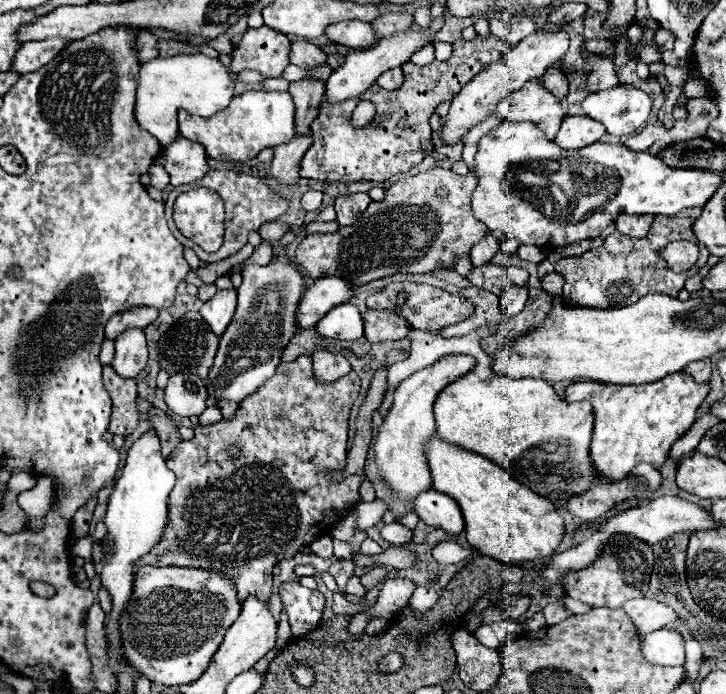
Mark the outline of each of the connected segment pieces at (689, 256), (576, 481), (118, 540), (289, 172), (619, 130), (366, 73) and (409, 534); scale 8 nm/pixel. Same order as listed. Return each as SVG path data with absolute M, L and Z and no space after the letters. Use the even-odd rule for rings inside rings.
M675 242L675 244L667 244L665 250L661 248L659 256L665 258L665 262L673 272L687 272L697 262L699 250L695 242Z
M495 324L495 326L481 326L481 328L473 330L473 332L469 332L467 336L457 336L457 338L449 338L449 340L443 338L443 336L439 336L437 332L431 334L431 336L427 336L425 348L427 348L427 342L453 342L453 352L459 352L459 354L475 354L475 358L477 358L475 368L473 368L467 376L457 378L457 380L451 382L445 390L439 392L439 396L437 396L437 406L435 406L437 434L439 434L441 440L445 440L445 442L451 442L451 444L455 444L455 446L459 446L459 448L463 448L463 450L469 450L469 452L475 452L475 454L479 454L479 456L489 458L491 462L495 462L495 464L499 464L501 468L505 468L517 482L525 484L525 486L531 488L533 492L537 492L537 494L541 494L541 496L545 496L545 498L549 498L549 500L553 500L553 502L571 498L573 494L581 494L581 490L587 490L593 482L597 482L597 478L593 478L593 462L589 462L589 442L591 442L591 434L593 434L593 408L589 406L589 402L573 402L573 404L565 402L563 398L557 396L557 392L553 390L553 386L551 386L549 382L545 382L545 380L533 380L533 378L519 378L519 380L515 380L515 378L509 378L509 376L505 376L505 374L497 374L497 372L493 370L493 360L491 360L489 354L487 354L485 350L481 350L481 346L479 346L479 342L481 342L485 336L495 334L497 330L499 330L499 326Z
M147 430L141 438L135 440L135 444L127 452L125 466L121 470L121 478L115 480L113 492L109 496L109 508L105 514L107 524L107 542L103 548L111 548L109 554L105 554L105 566L101 572L101 584L109 590L113 598L113 612L109 622L109 632L113 636L111 648L121 654L121 640L117 630L117 618L121 616L121 610L129 602L129 594L133 592L133 562L147 554L157 540L161 538L165 526L167 526L167 496L169 490L173 490L175 474L165 466L165 460L161 456L161 446L155 430Z
M311 130L301 136L295 134L287 144L275 146L275 158L271 162L271 174L279 184L295 184L299 180L299 164L303 154L313 144Z
M615 86L593 92L583 100L585 116L601 122L609 134L627 138L639 132L651 112L651 98L635 86Z
M409 28L409 32L405 34L395 34L393 38L385 38L385 42L377 42L377 46L367 48L367 50L353 50L349 52L349 56L345 58L345 64L337 70L331 72L331 76L327 78L327 88L325 88L325 100L329 104L339 104L345 102L349 98L361 98L361 94L365 90L369 90L369 86L375 84L375 80L389 68L401 66L405 60L409 60L409 56L413 52L417 52L421 46L433 42L429 36L429 30L421 30L421 28Z
M393 522L393 524L385 524L381 528L381 536L389 542L389 544L409 544L413 540L413 530L409 530L407 526L403 526L401 522Z

